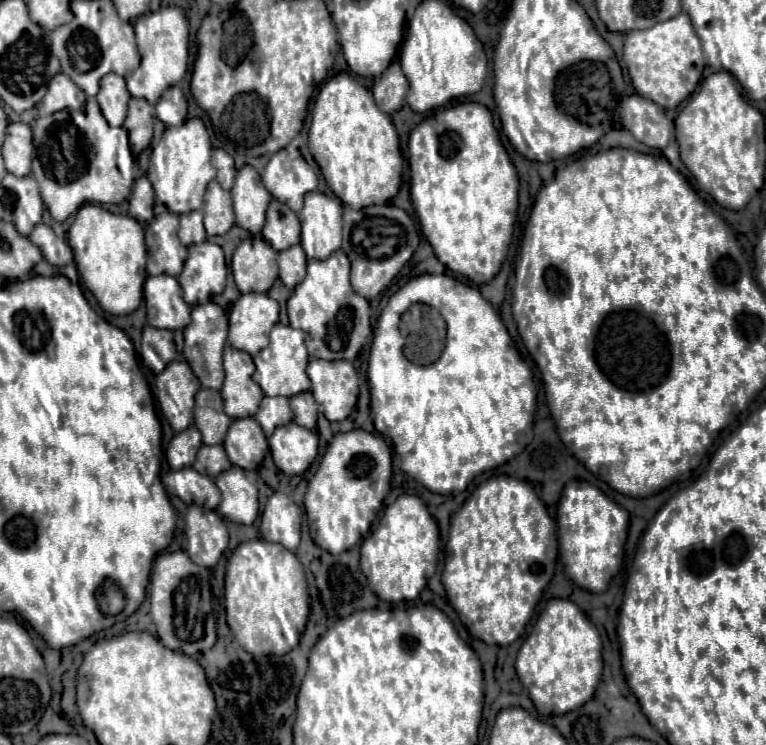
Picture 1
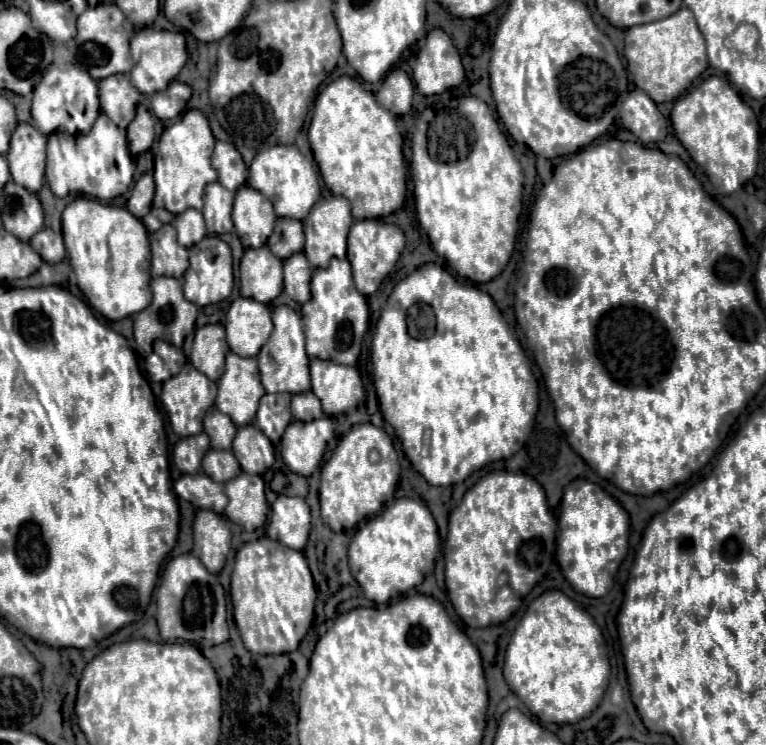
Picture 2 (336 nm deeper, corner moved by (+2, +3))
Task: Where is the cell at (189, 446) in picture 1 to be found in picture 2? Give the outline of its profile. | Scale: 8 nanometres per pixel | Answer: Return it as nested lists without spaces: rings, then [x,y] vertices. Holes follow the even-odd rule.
[[[205,432],[183,438],[177,442],[173,450],[173,462],[181,472],[197,474],[207,450],[209,450],[209,436],[205,436]]]

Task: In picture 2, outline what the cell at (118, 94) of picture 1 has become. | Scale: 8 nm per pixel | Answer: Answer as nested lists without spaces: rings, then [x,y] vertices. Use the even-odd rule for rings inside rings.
[[[117,74],[99,82],[99,98],[103,114],[107,114],[121,130],[125,130],[133,120],[135,108],[141,102],[143,94],[133,88],[129,76]]]

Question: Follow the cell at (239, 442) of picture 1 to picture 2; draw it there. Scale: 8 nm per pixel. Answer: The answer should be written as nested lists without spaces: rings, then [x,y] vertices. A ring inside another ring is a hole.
[[[253,424],[237,430],[233,452],[247,474],[263,474],[275,464],[275,448],[271,440]]]

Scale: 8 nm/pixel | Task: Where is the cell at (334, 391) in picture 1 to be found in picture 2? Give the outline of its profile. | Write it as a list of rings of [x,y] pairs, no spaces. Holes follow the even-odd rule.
[[[311,360],[313,394],[321,400],[323,412],[335,416],[363,400],[363,382],[353,366],[333,364],[329,360]]]

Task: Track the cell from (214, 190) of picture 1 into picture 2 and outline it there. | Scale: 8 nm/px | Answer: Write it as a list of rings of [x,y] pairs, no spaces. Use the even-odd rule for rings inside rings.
[[[219,182],[205,186],[203,216],[209,234],[225,234],[233,230],[233,220],[231,220],[233,196],[235,194],[223,188]]]

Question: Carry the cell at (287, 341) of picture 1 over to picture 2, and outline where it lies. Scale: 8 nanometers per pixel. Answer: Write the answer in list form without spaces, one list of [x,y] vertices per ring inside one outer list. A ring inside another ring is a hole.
[[[275,306],[273,308],[273,332],[271,332],[271,336],[269,336],[269,340],[267,340],[267,344],[261,348],[261,352],[259,352],[259,356],[257,356],[257,360],[259,360],[259,370],[261,370],[261,384],[265,386],[265,390],[267,392],[289,392],[289,394],[299,394],[299,392],[313,392],[313,386],[311,386],[311,360],[307,354],[305,354],[305,334],[303,334],[303,324],[301,324],[301,316],[293,310],[293,308],[289,308],[289,306]]]

